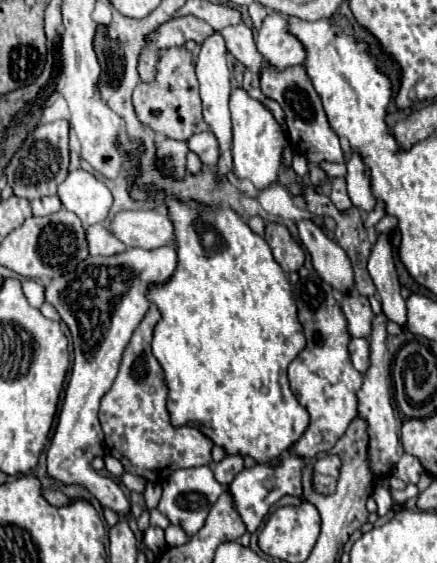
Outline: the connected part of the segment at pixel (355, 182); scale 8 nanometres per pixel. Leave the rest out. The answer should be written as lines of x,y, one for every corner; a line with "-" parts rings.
352,153
346,165
348,165
346,183
352,203
364,211
372,211
376,197
372,195
372,187
370,187
370,169
366,167
366,163
358,153

